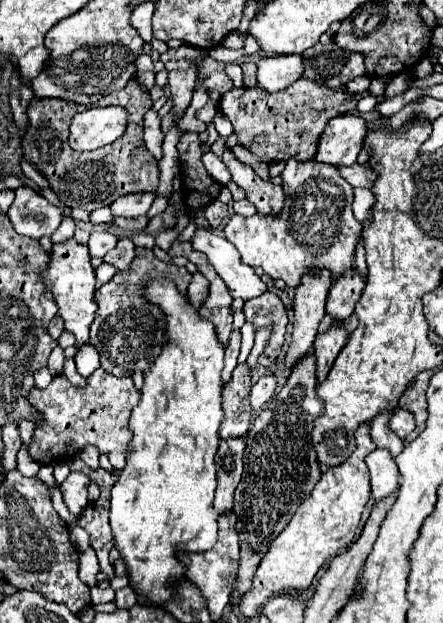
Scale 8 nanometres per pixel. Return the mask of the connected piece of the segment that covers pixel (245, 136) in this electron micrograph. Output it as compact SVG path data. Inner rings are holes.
M297 80L281 92L267 94L263 88L233 88L223 94L219 110L233 124L239 144L245 146L266 163L285 162L289 158L311 160L315 156L315 144L325 128L325 122L337 114L349 112L357 106L343 90L329 90L317 86L311 80ZM237 114L245 114L245 120L237 120Z

